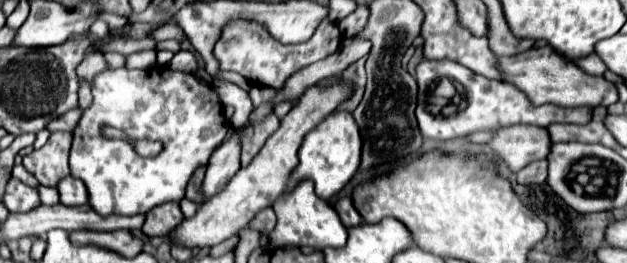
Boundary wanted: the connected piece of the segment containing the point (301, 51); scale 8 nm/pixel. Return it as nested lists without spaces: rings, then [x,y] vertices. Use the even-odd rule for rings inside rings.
[[[236,20],[236,22],[230,22],[222,30],[222,36],[214,46],[214,58],[220,62],[220,70],[238,72],[244,78],[248,78],[252,84],[262,84],[262,86],[270,86],[270,88],[278,90],[284,86],[284,82],[296,70],[302,70],[304,66],[314,64],[314,62],[324,60],[326,56],[334,54],[338,50],[340,42],[342,42],[342,34],[340,34],[338,26],[330,20],[324,20],[308,42],[296,44],[296,46],[284,46],[284,44],[276,42],[260,24]]]

